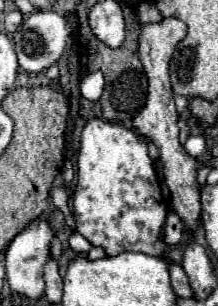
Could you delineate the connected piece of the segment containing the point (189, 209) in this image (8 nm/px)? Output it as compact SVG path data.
M163 17L157 23L147 23L141 27L139 57L145 67L147 79L149 79L149 93L147 93L145 107L133 119L133 131L143 141L151 141L157 145L159 161L163 165L163 183L169 187L171 199L173 199L171 207L189 229L195 229L199 223L199 215L201 215L199 185L197 185L197 161L179 143L177 111L175 111L173 91L171 91L171 83L169 83L169 63L171 63L171 57L173 57L177 43L185 37L185 33L187 33L187 25L183 21L179 21L177 17Z

